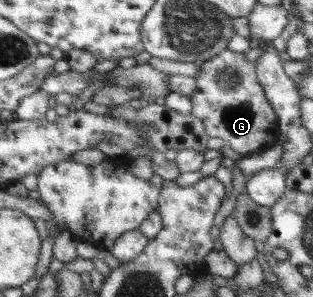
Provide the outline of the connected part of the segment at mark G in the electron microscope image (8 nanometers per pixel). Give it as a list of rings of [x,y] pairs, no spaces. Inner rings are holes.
[[[226,48],[198,66],[196,88],[190,96],[191,115],[202,122],[210,138],[220,138],[232,152],[243,157],[260,153],[278,142],[280,132],[276,126],[276,115],[262,87],[256,82],[255,62],[246,61],[242,52]]]

